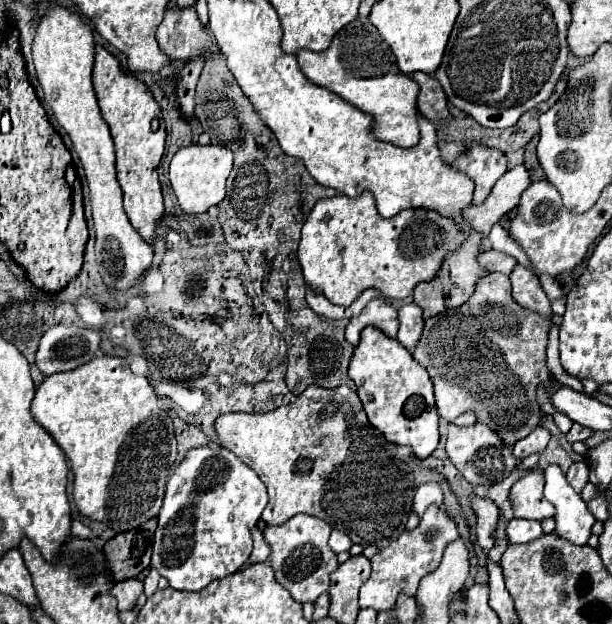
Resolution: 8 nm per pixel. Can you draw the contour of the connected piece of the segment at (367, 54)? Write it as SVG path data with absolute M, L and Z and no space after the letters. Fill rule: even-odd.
M353 21L347 27L343 27L331 47L321 53L313 51L301 51L297 53L297 61L301 71L307 75L309 81L331 89L339 97L347 99L355 107L359 107L365 113L371 113L377 119L377 127L373 133L381 141L389 141L399 147L413 147L419 143L419 109L417 109L417 93L419 85L403 75L395 63L395 55L389 49L389 45L377 35L377 29L369 21ZM345 45L347 45L347 57L345 57Z

